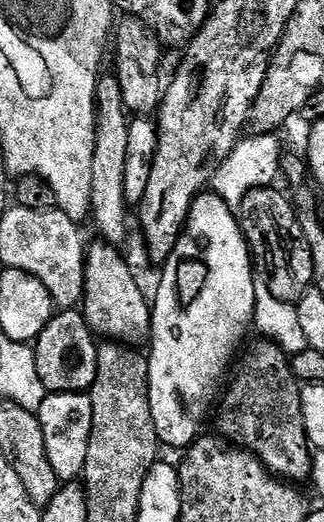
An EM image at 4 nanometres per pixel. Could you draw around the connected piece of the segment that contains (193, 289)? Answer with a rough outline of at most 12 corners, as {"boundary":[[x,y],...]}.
{"boundary":[[196,196],[152,295],[149,405],[186,449],[260,303],[231,204]]}

